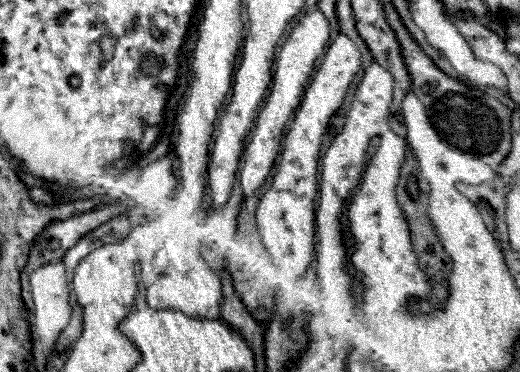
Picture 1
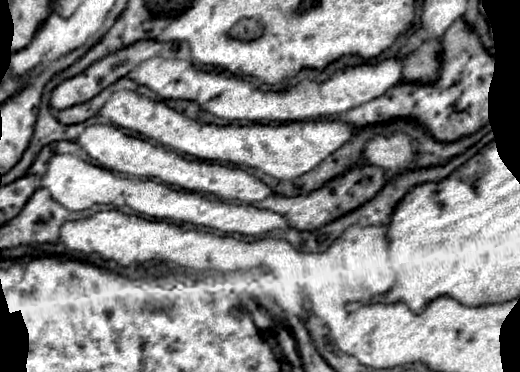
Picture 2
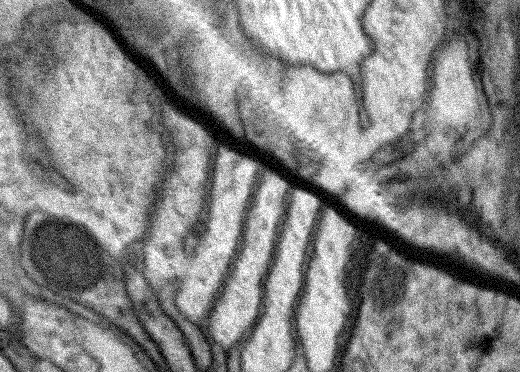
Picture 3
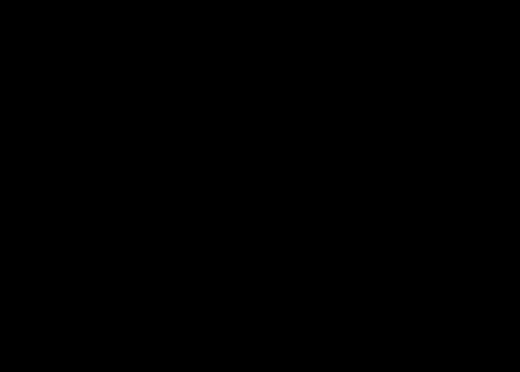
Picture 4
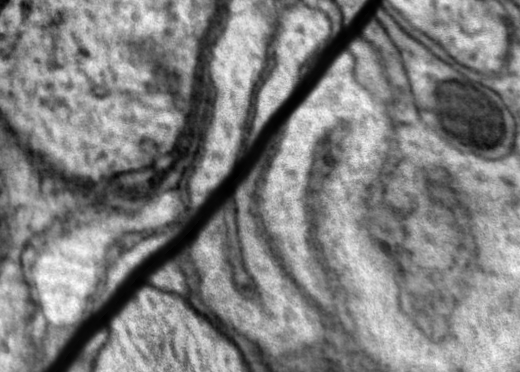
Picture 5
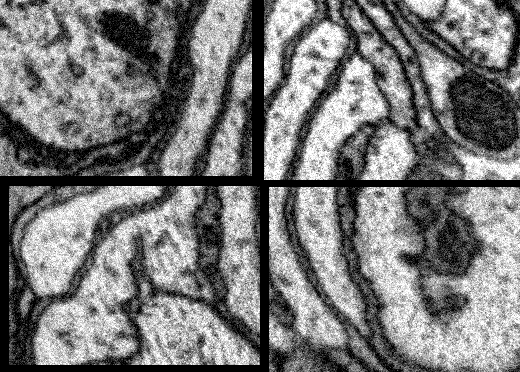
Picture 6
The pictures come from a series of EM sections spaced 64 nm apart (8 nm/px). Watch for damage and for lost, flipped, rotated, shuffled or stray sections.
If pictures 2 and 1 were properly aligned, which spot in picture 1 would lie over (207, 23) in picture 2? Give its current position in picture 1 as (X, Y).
(422, 152)

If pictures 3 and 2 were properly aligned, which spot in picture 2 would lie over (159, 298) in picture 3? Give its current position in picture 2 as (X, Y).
(131, 73)

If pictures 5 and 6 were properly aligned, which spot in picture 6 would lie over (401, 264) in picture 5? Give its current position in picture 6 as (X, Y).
(420, 272)

